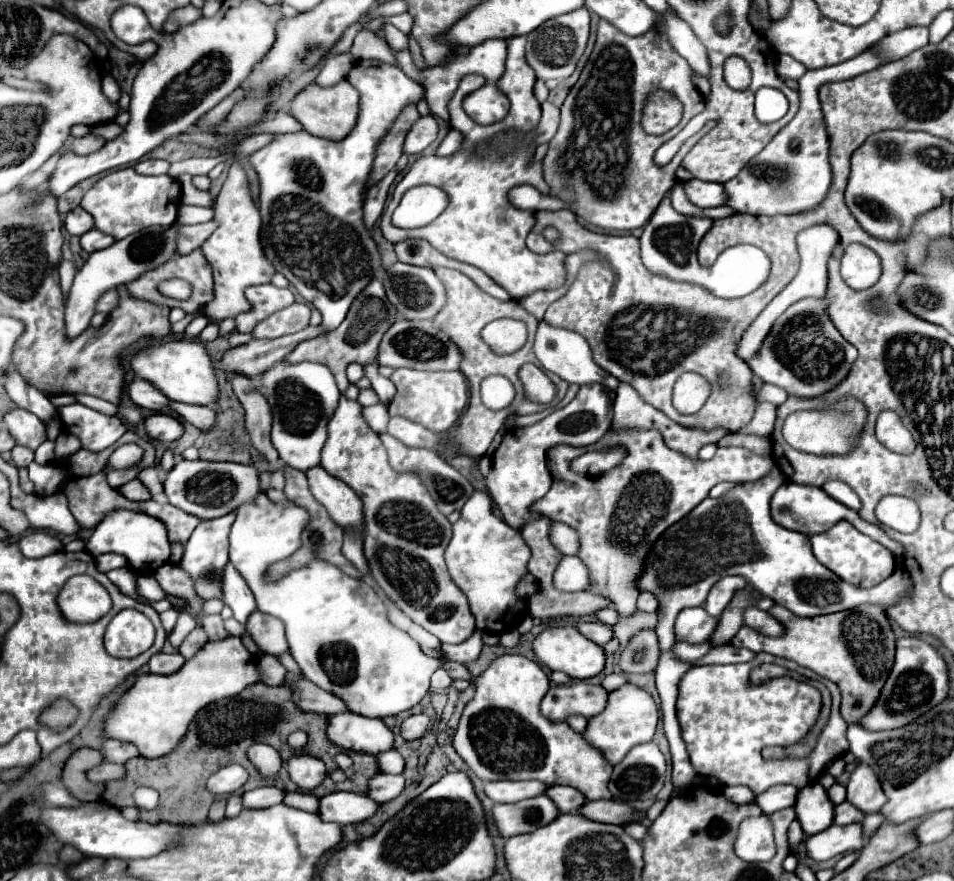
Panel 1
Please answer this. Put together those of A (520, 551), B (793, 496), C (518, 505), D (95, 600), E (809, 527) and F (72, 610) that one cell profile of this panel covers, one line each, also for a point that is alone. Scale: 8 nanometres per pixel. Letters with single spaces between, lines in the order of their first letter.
A
B E
C
D F

